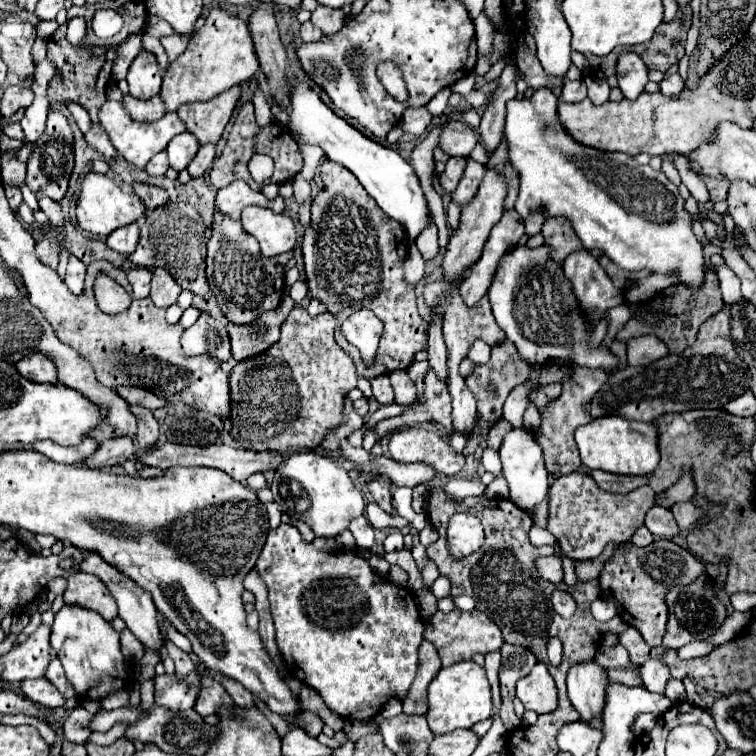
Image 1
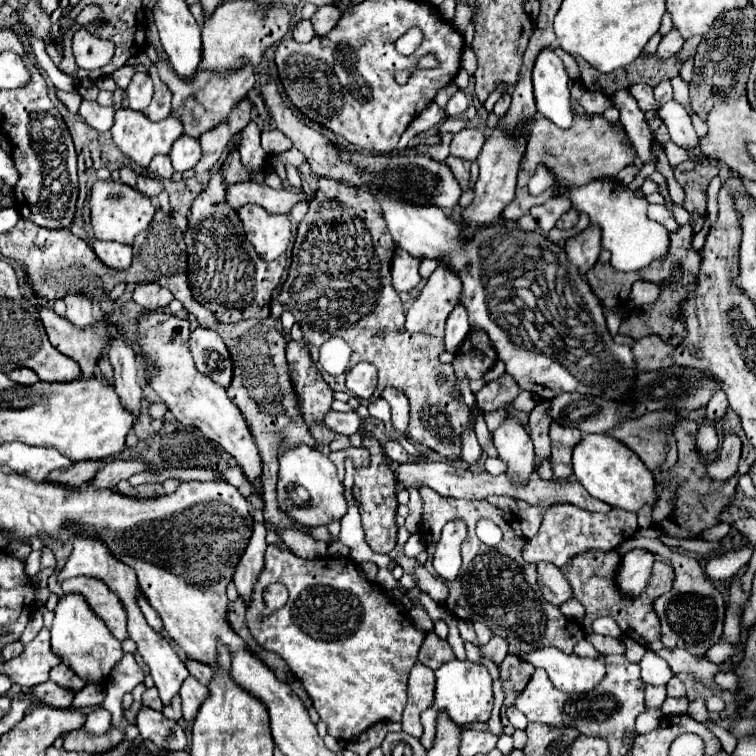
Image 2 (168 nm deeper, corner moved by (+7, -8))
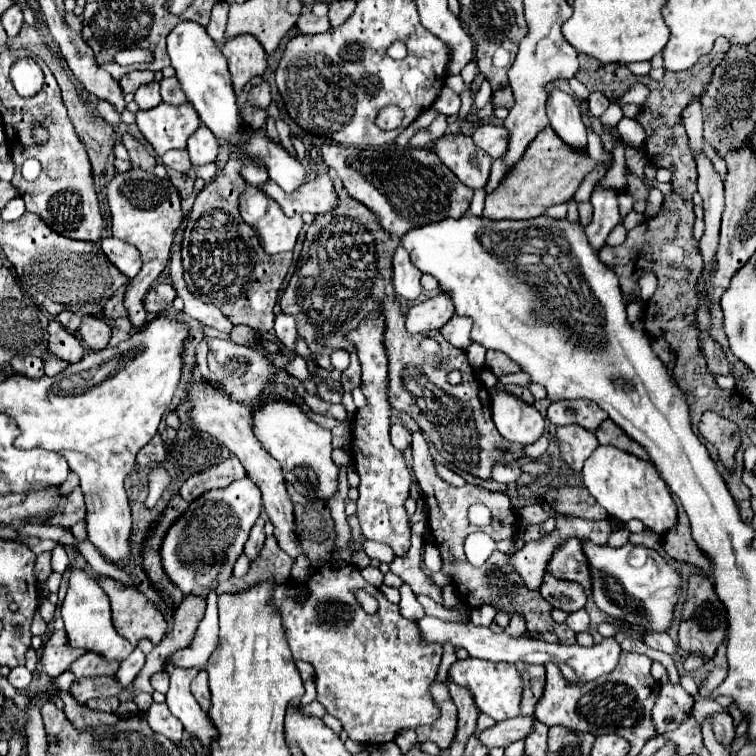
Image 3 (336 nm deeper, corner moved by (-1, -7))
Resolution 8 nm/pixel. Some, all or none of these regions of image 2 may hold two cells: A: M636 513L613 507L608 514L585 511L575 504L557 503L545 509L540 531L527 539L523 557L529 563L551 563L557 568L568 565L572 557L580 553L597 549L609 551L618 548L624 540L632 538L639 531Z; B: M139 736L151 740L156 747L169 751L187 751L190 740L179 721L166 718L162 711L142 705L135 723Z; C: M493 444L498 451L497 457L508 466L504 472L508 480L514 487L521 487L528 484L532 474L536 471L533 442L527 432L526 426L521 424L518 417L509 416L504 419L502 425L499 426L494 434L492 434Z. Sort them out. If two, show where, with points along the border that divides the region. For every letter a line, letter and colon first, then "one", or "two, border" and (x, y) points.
A: one
B: one
C: one

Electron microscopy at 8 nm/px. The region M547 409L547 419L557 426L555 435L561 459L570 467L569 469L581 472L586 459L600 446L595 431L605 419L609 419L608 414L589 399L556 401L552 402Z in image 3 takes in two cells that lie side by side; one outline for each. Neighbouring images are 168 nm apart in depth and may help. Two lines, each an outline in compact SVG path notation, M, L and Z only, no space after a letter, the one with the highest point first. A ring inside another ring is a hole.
M589 399L562 400L552 402L547 408L547 416L553 425L575 424L587 431L595 432L608 418L606 411Z
M575 424L557 426L555 431L561 459L569 469L581 472L586 459L600 446L595 432Z

